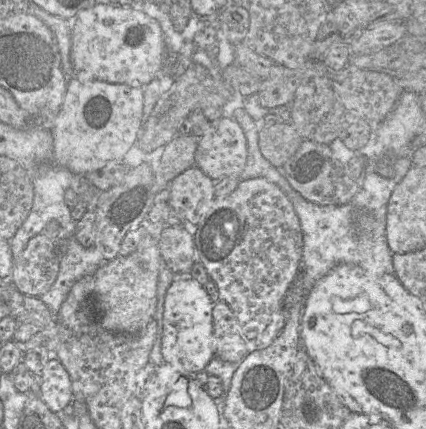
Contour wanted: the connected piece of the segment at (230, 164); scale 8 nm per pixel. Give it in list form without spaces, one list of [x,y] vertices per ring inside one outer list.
[[[222,116],[199,138],[195,165],[211,179],[240,177],[247,161],[247,139],[233,117]]]

